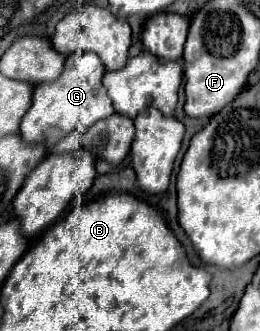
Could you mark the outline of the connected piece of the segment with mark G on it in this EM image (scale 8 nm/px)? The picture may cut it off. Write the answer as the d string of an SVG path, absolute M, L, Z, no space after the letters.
M73 53L65 61L63 73L51 81L51 83L41 83L33 91L33 105L25 113L21 121L21 137L25 143L41 143L45 147L57 145L67 133L79 131L85 133L93 123L99 119L105 119L115 113L113 103L107 95L107 89L103 87L103 61L95 53Z

